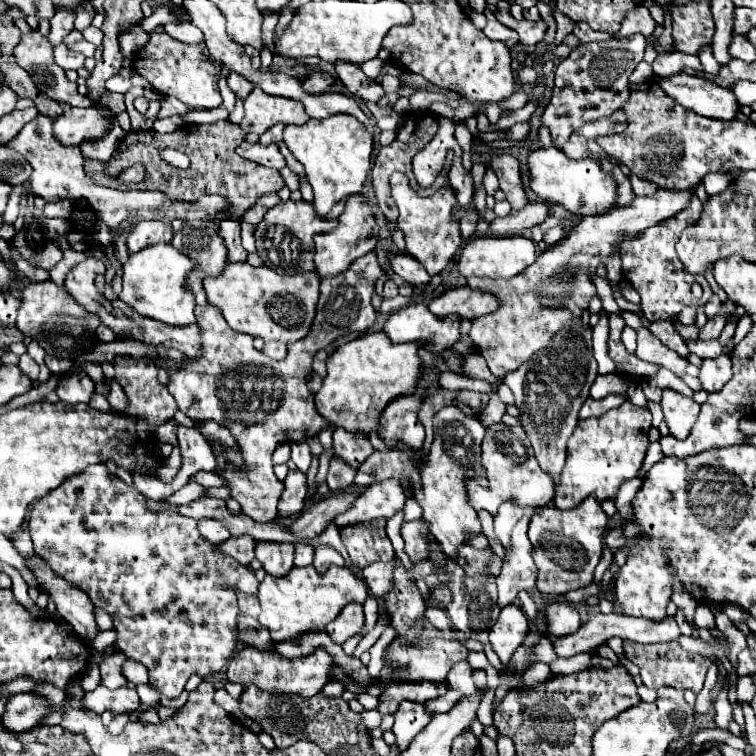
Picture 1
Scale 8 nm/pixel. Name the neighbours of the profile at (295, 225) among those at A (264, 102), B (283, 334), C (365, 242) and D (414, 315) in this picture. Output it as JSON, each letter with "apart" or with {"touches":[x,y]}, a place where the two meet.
{"A":"apart","B":{"touches":[286,274]},"C":{"touches":[313,242]},"D":"apart"}

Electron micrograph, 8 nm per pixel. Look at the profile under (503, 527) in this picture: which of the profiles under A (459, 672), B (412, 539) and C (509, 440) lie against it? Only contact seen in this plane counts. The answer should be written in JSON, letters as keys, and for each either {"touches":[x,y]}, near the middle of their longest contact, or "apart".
{"A":"apart","B":"apart","C":{"touches":[517,503]}}

